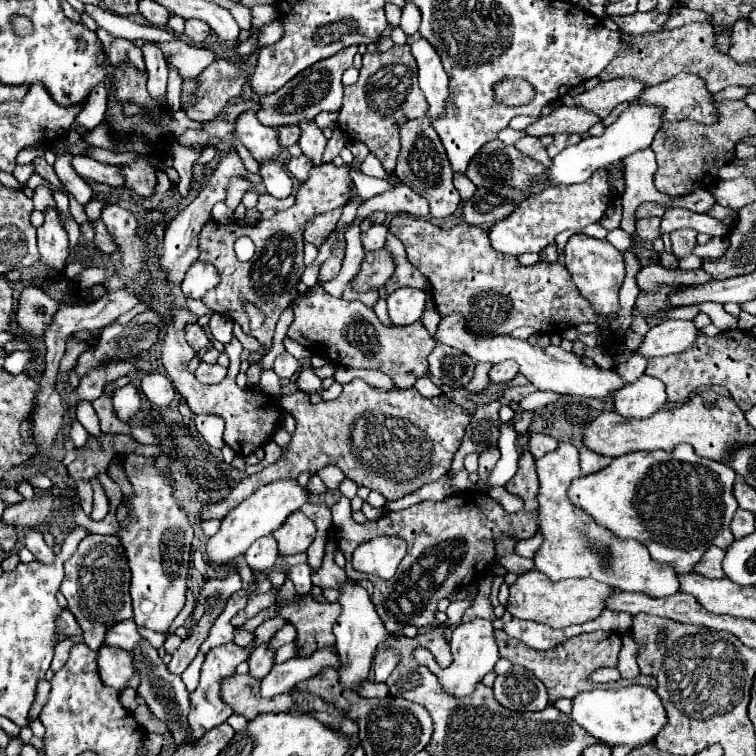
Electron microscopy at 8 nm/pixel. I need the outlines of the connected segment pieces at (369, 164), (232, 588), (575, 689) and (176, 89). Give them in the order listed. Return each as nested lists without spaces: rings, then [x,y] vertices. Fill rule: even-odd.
[[[369,153],[367,157],[365,157],[365,161],[361,163],[361,171],[365,173],[365,175],[373,175],[373,177],[385,177],[385,169],[383,169],[383,165],[381,165],[381,161],[373,155],[373,153]]]
[[[238,573],[230,574],[224,579],[209,579],[197,595],[197,605],[191,613],[191,621],[195,623],[203,615],[205,611],[204,604],[208,595],[216,593],[219,599],[227,601],[233,593],[241,589],[242,583]]]
[[[495,631],[495,639],[499,645],[501,657],[509,659],[513,665],[523,665],[525,669],[533,671],[537,679],[543,681],[543,685],[549,689],[549,699],[555,701],[557,697],[575,697],[575,693],[590,691],[593,684],[587,681],[589,675],[595,669],[601,667],[615,667],[617,665],[617,655],[621,649],[621,635],[615,631],[593,631],[593,633],[581,633],[577,637],[567,639],[565,643],[547,649],[547,651],[537,651],[527,647],[523,641],[515,641],[509,637],[505,631]]]
[[[169,71],[169,83],[167,83],[169,111],[181,109],[181,83],[183,83],[183,79],[179,75],[175,75],[175,71]]]

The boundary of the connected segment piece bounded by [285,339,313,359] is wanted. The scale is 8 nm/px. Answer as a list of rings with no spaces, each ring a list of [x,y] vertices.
[[[285,339],[285,349],[287,349],[287,353],[291,353],[295,359],[303,359],[303,357],[311,357],[311,355],[313,355],[307,347],[303,347],[303,345],[299,345],[299,343],[291,341],[291,339]]]

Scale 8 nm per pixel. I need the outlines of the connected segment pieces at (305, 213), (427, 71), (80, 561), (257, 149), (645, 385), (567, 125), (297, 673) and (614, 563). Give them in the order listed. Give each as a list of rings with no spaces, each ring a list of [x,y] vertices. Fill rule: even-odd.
[[[333,163],[315,165],[309,173],[309,179],[297,191],[297,197],[295,197],[297,203],[287,211],[275,213],[269,221],[259,221],[257,225],[251,225],[251,227],[239,227],[237,223],[221,225],[221,223],[209,221],[199,235],[199,251],[201,251],[199,259],[213,263],[219,269],[221,283],[203,295],[203,303],[207,307],[211,307],[213,311],[239,323],[245,333],[251,333],[251,335],[259,333],[257,339],[263,345],[267,345],[267,349],[269,349],[279,315],[299,295],[297,285],[301,281],[301,271],[305,269],[305,265],[303,265],[303,229],[305,229],[305,223],[315,213],[325,213],[325,211],[331,211],[335,207],[347,205],[347,201],[351,199],[351,175],[349,175],[349,171],[351,171],[351,165],[343,165],[343,167],[335,167]],[[241,235],[249,235],[255,243],[255,257],[247,263],[237,261],[237,257],[233,253],[233,243]],[[245,303],[257,305],[257,309],[265,315],[259,331],[253,331],[249,327],[249,317],[247,317],[245,307],[243,307]]]
[[[417,39],[411,45],[411,51],[419,67],[419,87],[429,103],[427,117],[435,121],[445,115],[445,105],[449,99],[449,77],[439,61],[439,55],[427,41]]]
[[[89,535],[79,543],[75,555],[65,563],[65,579],[61,583],[61,593],[67,599],[67,609],[75,615],[89,649],[97,651],[103,645],[105,629],[117,621],[133,617],[131,595],[129,595],[131,573],[127,569],[127,557],[123,557],[123,547],[115,535]]]
[[[245,111],[237,117],[233,133],[249,149],[255,161],[265,163],[265,161],[273,161],[279,157],[281,145],[279,145],[277,129],[261,125],[261,121],[257,119],[253,111]]]
[[[641,375],[635,383],[627,383],[623,389],[617,389],[613,397],[617,413],[639,419],[651,417],[667,401],[665,385],[651,375]]]
[[[561,105],[551,115],[535,121],[527,127],[527,135],[541,137],[541,135],[555,135],[555,133],[577,133],[585,135],[589,127],[599,123],[601,119],[595,113],[587,113],[581,105]]]
[[[325,647],[325,649],[317,649],[313,655],[309,657],[293,657],[285,663],[279,663],[271,669],[271,673],[267,677],[263,677],[261,681],[261,695],[271,699],[275,695],[281,695],[285,691],[293,691],[299,683],[319,675],[325,667],[333,667],[339,669],[341,661],[339,655],[335,651],[335,647]]]
[[[561,441],[559,449],[537,459],[535,467],[539,475],[539,533],[543,535],[543,543],[533,557],[535,569],[545,573],[551,581],[591,577],[619,591],[639,591],[655,599],[669,597],[679,591],[679,579],[671,565],[653,561],[639,541],[619,539],[609,529],[597,525],[587,511],[569,501],[567,489],[573,479],[581,477],[579,451],[575,445]]]

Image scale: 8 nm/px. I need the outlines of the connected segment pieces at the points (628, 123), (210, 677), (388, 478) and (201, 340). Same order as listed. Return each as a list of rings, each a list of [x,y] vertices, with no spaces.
[[[639,101],[629,103],[629,107],[619,115],[619,119],[609,125],[603,135],[599,137],[587,137],[581,143],[563,149],[555,159],[553,165],[549,167],[549,175],[547,179],[543,179],[541,183],[549,183],[555,187],[563,187],[563,185],[573,185],[573,183],[583,183],[591,177],[593,171],[607,167],[615,161],[623,161],[627,155],[647,149],[653,143],[655,133],[661,129],[663,125],[663,111],[655,105],[643,105]]]
[[[225,643],[225,645],[209,649],[209,653],[205,657],[205,663],[203,663],[203,669],[201,669],[199,687],[197,687],[195,693],[191,693],[189,727],[191,727],[191,733],[193,733],[195,739],[203,737],[209,729],[213,729],[213,727],[221,725],[223,721],[227,721],[229,715],[233,713],[233,709],[221,699],[221,683],[223,683],[223,679],[233,677],[237,665],[243,663],[243,661],[247,661],[247,657],[249,657],[249,651],[243,649],[243,647],[237,647],[235,643]]]
[[[363,379],[343,385],[343,393],[333,401],[313,405],[305,391],[295,391],[281,399],[281,407],[297,421],[295,433],[277,463],[267,465],[263,471],[243,477],[229,497],[215,505],[205,505],[203,519],[223,519],[231,509],[245,501],[259,487],[283,479],[297,477],[303,471],[317,473],[325,465],[337,465],[345,477],[357,485],[365,485],[383,493],[387,501],[401,499],[427,483],[435,481],[435,473],[449,473],[455,451],[461,445],[469,417],[477,405],[467,399],[469,391],[455,389],[439,397],[425,399],[417,389],[379,391]]]
[[[187,323],[187,325],[185,325],[185,339],[187,339],[187,343],[189,343],[195,351],[201,351],[201,349],[209,343],[207,333],[205,333],[197,323]]]

